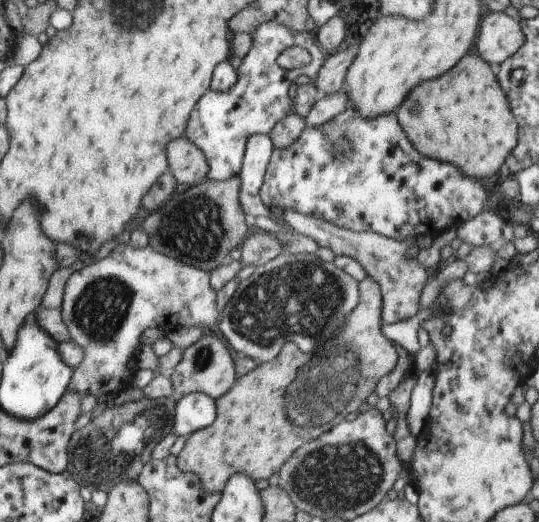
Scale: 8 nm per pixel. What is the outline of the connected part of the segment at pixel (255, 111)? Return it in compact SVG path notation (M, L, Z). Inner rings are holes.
M266 21L257 27L252 34L251 50L238 68L237 82L227 92L204 92L186 126L185 136L206 156L207 179L224 181L240 174L248 138L255 133L270 134L275 124L290 112L289 88L295 78L302 74L315 76L326 57L313 33L292 31L278 21ZM292 46L306 48L311 53L312 59L307 66L291 70L279 66L278 56Z

